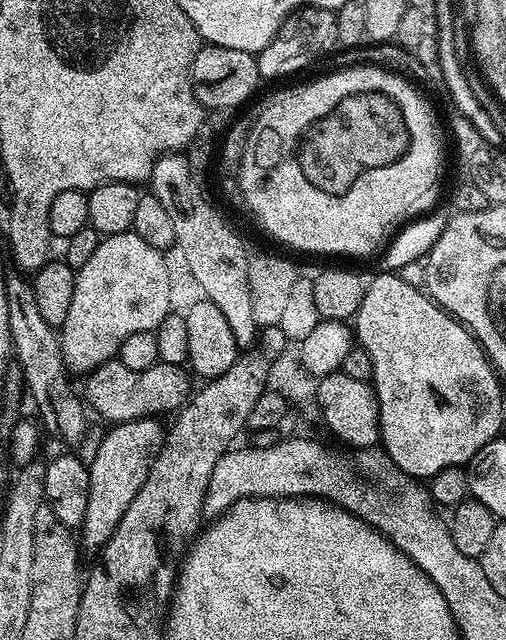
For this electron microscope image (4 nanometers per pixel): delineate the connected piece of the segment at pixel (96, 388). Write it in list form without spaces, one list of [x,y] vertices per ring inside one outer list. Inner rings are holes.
[[[113,359],[105,362],[99,369],[94,370],[86,379],[86,401],[103,418],[111,420],[110,423],[127,422],[135,418],[162,416],[170,412],[176,413],[188,401],[193,387],[187,378],[188,371],[185,366],[167,364],[158,360],[151,368],[140,372],[126,368],[122,362]]]

